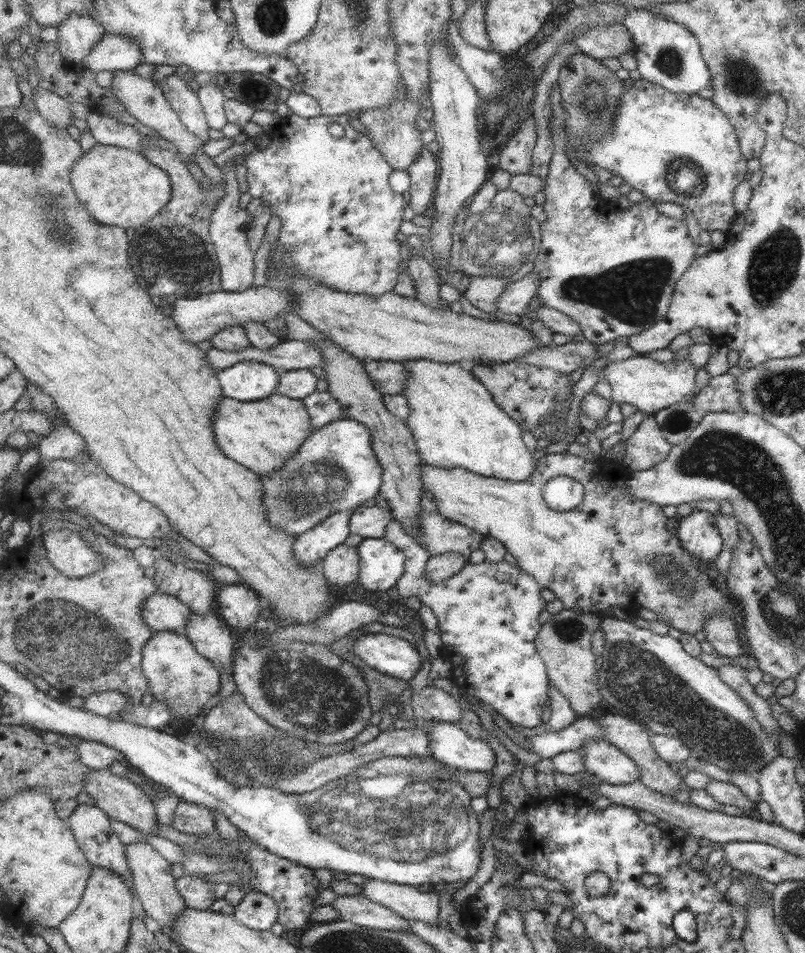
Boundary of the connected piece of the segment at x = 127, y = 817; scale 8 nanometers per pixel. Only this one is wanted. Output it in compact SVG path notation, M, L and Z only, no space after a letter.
M108 768L107 770L93 770L86 776L84 790L95 800L95 804L102 808L106 814L144 832L144 834L155 834L159 830L157 810L151 797L147 795L137 784L130 782L125 777L116 776Z

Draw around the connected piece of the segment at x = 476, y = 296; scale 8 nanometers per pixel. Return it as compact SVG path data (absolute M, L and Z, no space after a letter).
M471 276L470 284L465 291L466 298L481 311L490 313L500 311L500 296L507 290L513 280L497 280L491 276Z

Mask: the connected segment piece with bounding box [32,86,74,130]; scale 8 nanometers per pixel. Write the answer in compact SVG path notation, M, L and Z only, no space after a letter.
M41 86L34 88L32 100L36 109L43 115L49 124L55 128L67 128L73 122L74 115L71 113L69 103L62 96Z

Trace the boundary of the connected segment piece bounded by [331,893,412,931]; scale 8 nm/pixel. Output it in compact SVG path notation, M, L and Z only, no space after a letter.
M364 894L338 896L332 903L339 920L384 931L411 931L408 920L394 910L373 902Z

